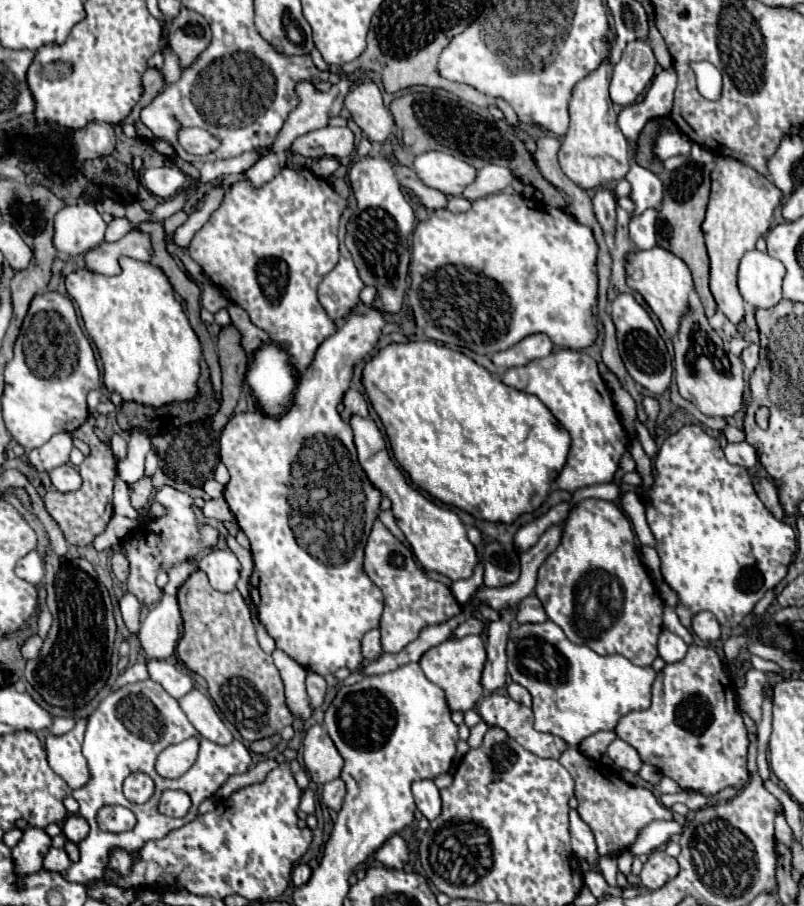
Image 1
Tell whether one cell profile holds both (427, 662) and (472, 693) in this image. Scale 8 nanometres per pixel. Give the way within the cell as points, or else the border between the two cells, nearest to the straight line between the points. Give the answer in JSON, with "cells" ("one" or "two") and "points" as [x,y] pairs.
{"cells":"one","points":[[449,684]]}

